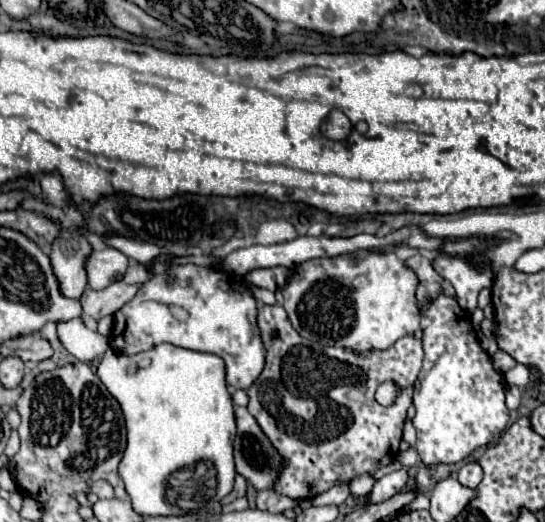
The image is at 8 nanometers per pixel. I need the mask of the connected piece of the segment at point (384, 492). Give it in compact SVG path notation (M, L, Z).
M399 469L399 471L393 471L385 477L381 477L375 487L371 489L369 497L365 499L365 505L371 505L371 503L383 503L387 501L389 497L393 497L395 493L403 491L407 485L407 471L405 469Z

